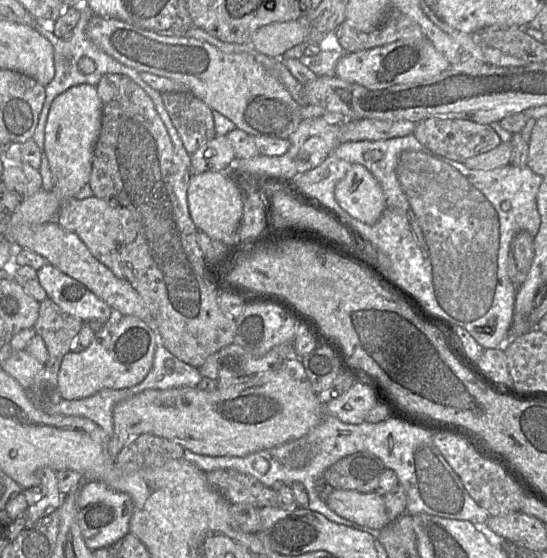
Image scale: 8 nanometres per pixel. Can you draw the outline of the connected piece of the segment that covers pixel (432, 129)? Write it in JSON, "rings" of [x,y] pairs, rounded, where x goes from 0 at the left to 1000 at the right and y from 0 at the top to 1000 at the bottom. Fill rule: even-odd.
{"rings":[[[781,211],[762,220],[755,242],[792,272],[839,290],[899,269],[918,254],[905,231],[894,222],[854,213]]]}

